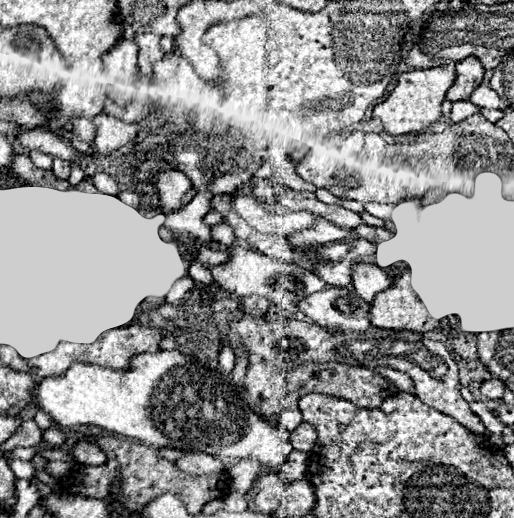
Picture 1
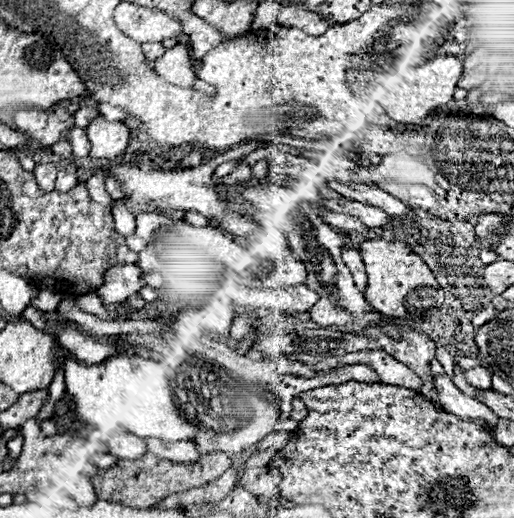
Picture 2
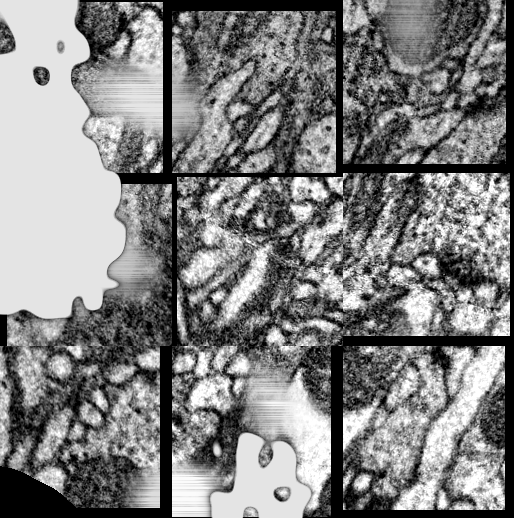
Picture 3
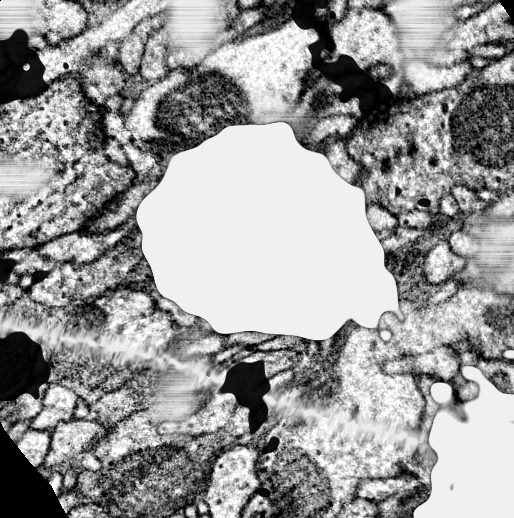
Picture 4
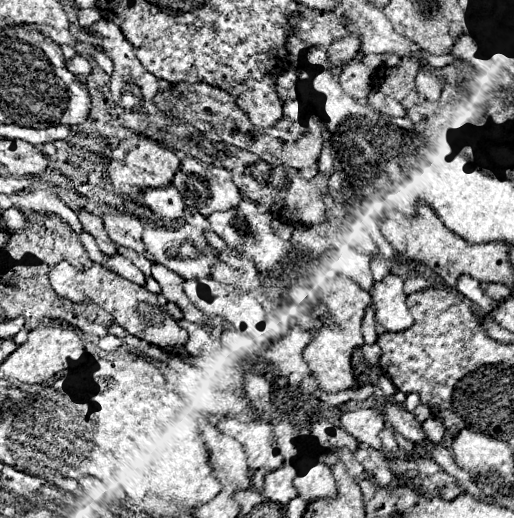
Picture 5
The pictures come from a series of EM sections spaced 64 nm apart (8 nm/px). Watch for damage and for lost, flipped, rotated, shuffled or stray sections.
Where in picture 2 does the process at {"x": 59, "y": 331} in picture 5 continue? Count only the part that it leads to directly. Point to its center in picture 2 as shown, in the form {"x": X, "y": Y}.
{"x": 411, "y": 95}

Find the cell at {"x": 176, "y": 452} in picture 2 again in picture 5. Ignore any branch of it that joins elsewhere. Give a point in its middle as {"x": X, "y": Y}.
{"x": 391, "y": 107}

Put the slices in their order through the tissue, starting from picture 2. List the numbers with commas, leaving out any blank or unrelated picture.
2, 4, 3, 1, 5

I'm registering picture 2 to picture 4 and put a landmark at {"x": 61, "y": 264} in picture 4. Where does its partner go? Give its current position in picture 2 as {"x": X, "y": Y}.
{"x": 407, "y": 363}

